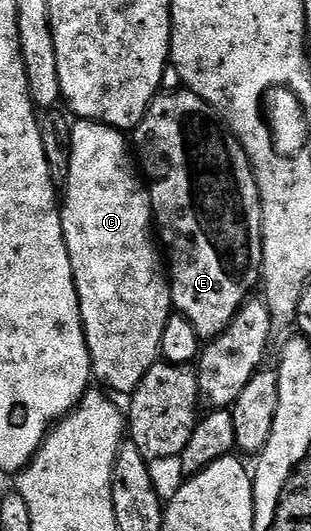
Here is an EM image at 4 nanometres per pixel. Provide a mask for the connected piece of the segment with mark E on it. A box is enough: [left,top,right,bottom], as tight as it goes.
[134,88,264,340]

